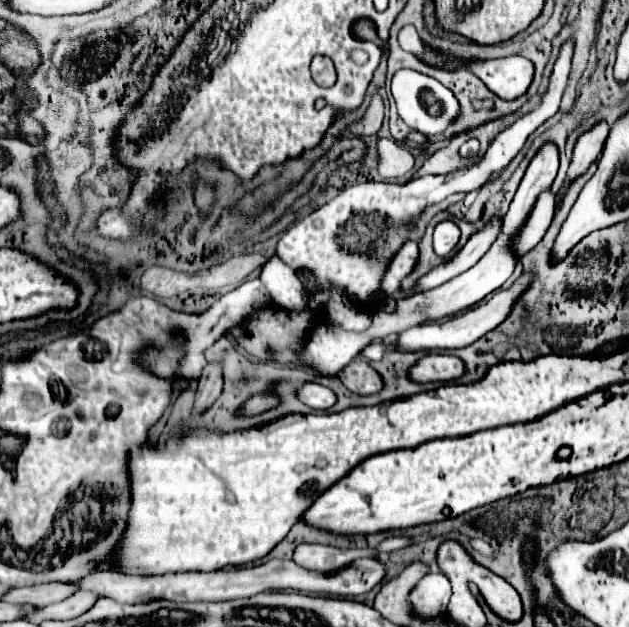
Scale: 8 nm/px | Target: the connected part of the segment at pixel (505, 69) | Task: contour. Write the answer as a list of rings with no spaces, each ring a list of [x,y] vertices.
[[[507,56],[499,60],[473,62],[469,66],[487,88],[503,100],[515,100],[523,96],[533,82],[533,62],[523,56]]]

